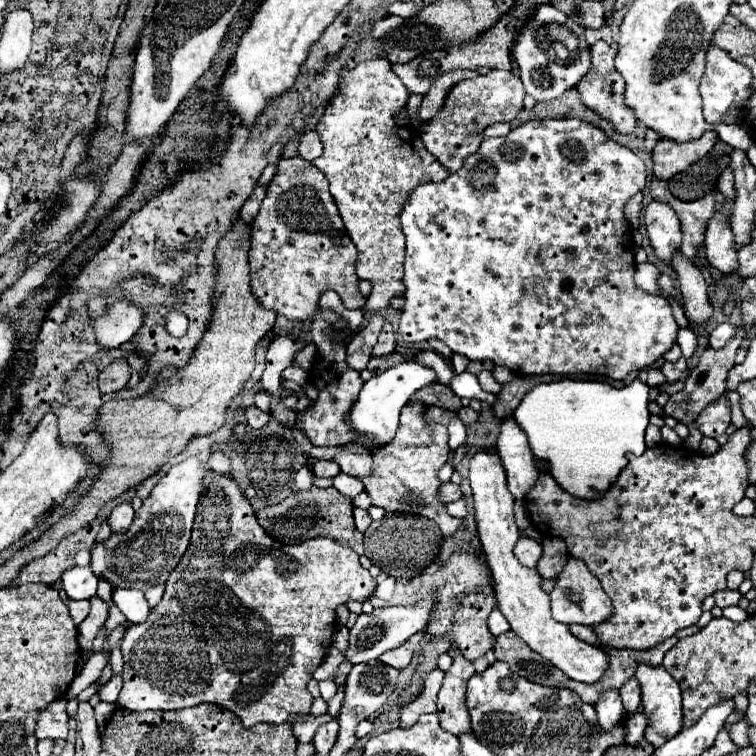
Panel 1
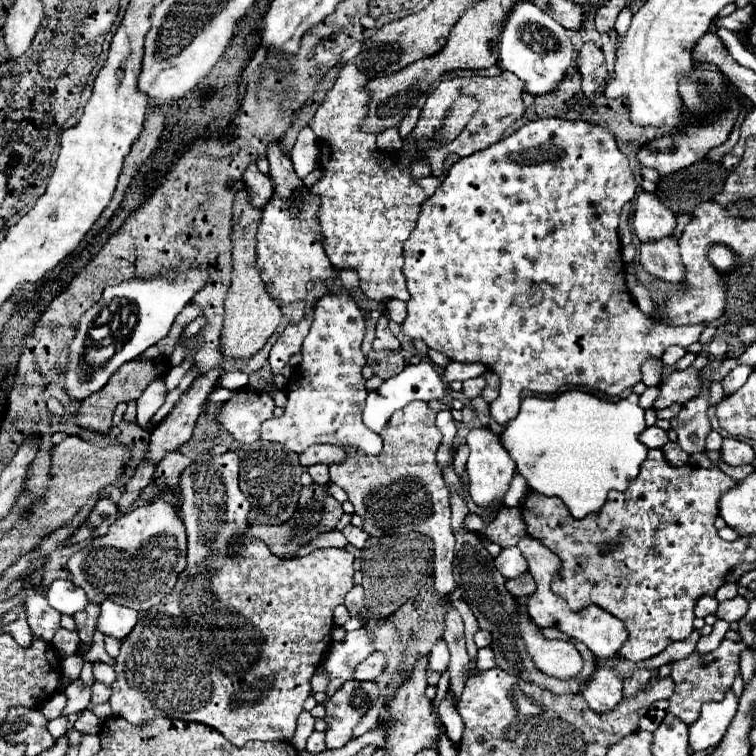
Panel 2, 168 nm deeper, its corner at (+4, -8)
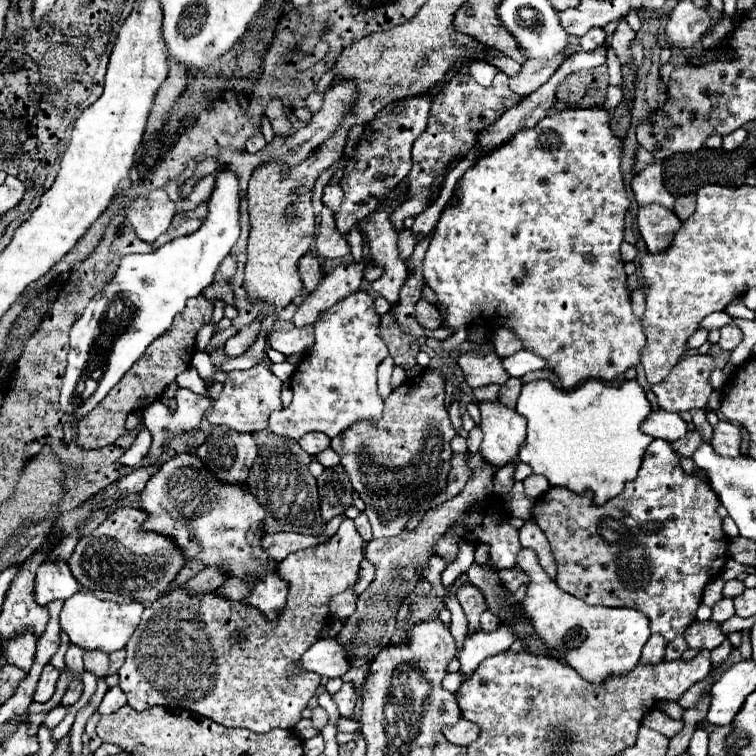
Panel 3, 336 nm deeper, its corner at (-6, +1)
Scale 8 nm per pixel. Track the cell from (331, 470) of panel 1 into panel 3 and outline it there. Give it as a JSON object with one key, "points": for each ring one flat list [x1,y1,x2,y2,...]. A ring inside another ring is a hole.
{"points":[[328,448,328,450,320,452,320,454,316,454,316,460,318,460,324,468,332,468,332,466,340,464,340,456,338,456,332,448]]}

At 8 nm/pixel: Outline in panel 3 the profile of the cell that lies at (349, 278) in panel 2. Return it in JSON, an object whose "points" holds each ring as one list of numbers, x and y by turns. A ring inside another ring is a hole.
{"points":[[408,96,400,100,392,112,376,116,372,122,368,122,366,134,360,138,354,160,356,160,356,170,352,174,344,174,340,180,340,186,344,190,344,202,340,204,340,210,336,212,336,228,346,238,350,244,350,254,354,260,360,260,364,254,364,238,360,230,356,230,356,222,364,220,368,214,376,210,376,206,408,176,412,168,412,158,410,150,414,140,424,132,426,122,428,122,428,112,430,112,430,96]]}

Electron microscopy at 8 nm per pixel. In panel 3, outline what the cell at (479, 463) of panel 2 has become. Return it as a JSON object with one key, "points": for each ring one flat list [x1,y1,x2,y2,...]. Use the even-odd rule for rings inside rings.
{"points":[[500,400,478,402,482,414,482,456,496,468,516,460,526,440,526,422,522,414,504,406]]}

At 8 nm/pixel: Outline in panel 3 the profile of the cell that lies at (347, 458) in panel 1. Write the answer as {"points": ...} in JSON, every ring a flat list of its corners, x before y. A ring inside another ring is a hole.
{"points":[[312,432,312,434,306,434,304,438,300,438,298,442,302,446,302,450,306,450,310,456,316,456,318,452,330,448,330,438,326,434,320,434,320,432]]}

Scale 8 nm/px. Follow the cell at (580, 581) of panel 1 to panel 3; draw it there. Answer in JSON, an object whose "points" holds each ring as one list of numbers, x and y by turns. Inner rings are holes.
{"points":[[520,550,516,567,521,568,530,578,526,584,526,596,520,602,524,618,532,624,534,634,544,642,544,646,558,650,566,644,566,634,574,628,586,632,584,642,576,648,576,652,562,652,562,660,572,666,584,680,600,684,610,676,630,672,640,660,640,652,650,638,650,622,644,614,636,610,624,608,606,608,606,606,588,606,586,602,576,600,568,592,560,590,556,582,542,570,534,550]]}

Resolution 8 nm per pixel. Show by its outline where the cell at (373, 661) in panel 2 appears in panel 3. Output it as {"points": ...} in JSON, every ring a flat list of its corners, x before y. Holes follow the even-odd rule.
{"points":[[368,664,360,666,360,668,350,668,344,676,342,676,342,682,352,682,352,686,356,686,356,690,364,684,366,676,368,676]]}

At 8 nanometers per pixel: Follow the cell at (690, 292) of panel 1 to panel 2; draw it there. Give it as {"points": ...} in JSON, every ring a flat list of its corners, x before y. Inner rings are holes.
{"points":[[674,237,640,245,638,257,648,273,652,273,660,279,668,279,670,283,676,283,676,285,684,283,686,267,682,267,680,249,678,249,678,243]]}

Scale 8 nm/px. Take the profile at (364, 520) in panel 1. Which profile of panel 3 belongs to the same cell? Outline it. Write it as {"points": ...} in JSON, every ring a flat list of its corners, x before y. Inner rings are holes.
{"points":[[364,512,354,520,354,524,356,524,356,530,358,530,358,534,362,536,362,540,370,542,370,540,372,540,372,530,370,530,370,524,368,524,368,518,366,518]]}

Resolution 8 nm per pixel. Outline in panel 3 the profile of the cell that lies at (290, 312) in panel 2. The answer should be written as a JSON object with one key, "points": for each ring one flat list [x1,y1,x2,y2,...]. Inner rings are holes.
{"points":[[308,252,308,254,304,254,300,258,300,276,302,276,306,292,314,292,314,288,318,286,320,278,322,278,318,256,314,256,314,254]]}

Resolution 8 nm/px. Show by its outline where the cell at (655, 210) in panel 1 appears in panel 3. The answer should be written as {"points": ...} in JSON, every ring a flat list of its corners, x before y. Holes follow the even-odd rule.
{"points":[[648,164,644,166,630,182,632,192,636,196,638,204,662,204,666,208,674,206,674,196,664,188,662,182,662,166,656,164]]}

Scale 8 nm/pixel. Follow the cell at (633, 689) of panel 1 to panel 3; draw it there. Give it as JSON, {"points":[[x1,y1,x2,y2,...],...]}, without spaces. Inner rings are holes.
{"points":[[652,634,650,640,646,642,644,650,642,650,642,662,644,664,652,664,652,662,660,662,664,658,664,650,666,650,668,642,664,638,660,638,660,634]]}

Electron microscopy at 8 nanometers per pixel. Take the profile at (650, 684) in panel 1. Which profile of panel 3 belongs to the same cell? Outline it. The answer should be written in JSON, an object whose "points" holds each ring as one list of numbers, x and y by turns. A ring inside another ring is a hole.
{"points":[[660,700,658,706,660,706,670,718,674,718,674,720,682,720,682,712,684,712,684,708,680,708,676,702,672,702,672,700]]}

